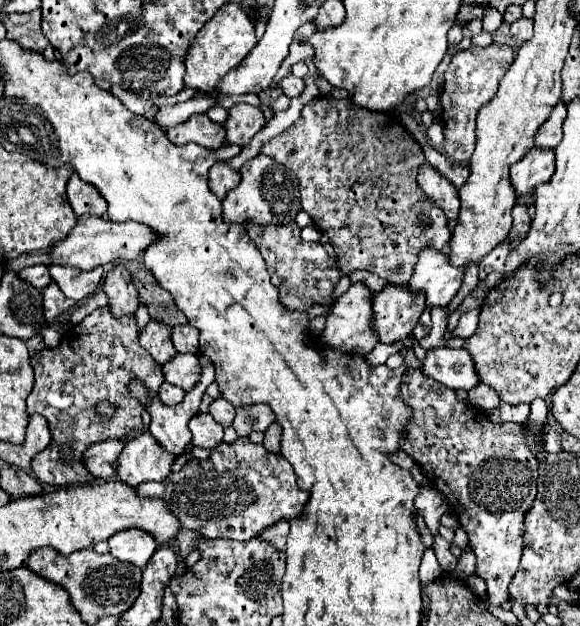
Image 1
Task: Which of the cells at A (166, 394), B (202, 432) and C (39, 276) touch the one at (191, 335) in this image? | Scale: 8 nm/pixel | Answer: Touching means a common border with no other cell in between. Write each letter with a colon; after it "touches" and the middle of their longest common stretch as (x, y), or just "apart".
A: apart
B: apart
C: apart

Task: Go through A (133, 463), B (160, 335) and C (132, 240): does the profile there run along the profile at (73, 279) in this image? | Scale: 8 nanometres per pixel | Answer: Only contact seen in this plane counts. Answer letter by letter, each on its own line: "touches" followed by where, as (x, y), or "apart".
A: apart
B: apart
C: touches (75, 267)

